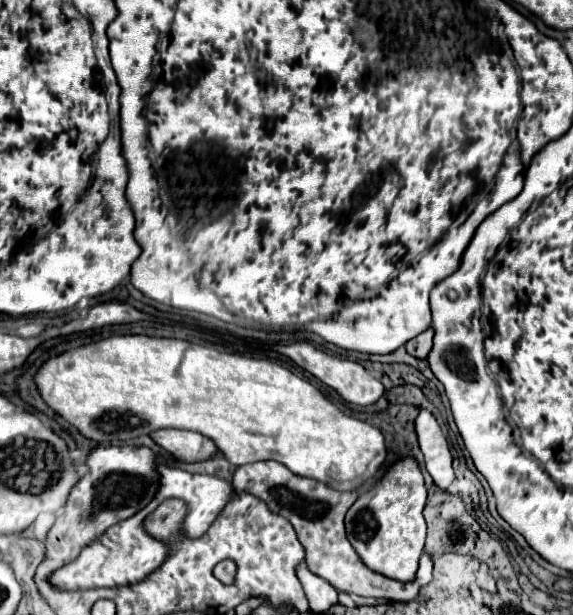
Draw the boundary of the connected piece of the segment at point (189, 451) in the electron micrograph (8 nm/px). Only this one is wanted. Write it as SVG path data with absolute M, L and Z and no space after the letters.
M158 429L158 431L152 431L150 437L156 445L160 445L164 451L168 451L178 461L184 461L184 463L206 461L218 451L218 447L212 439L208 439L196 431Z

